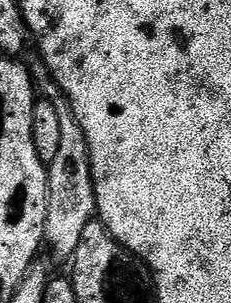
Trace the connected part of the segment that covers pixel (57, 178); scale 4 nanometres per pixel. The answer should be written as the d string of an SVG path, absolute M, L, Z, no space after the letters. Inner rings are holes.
M42 75L39 84L45 87L44 99L50 100L59 110L59 126L61 127L61 144L55 159L47 165L49 181L47 190L47 218L45 219L44 243L59 259L68 261L79 250L79 237L87 222L97 216L97 199L93 185L93 171L91 170L91 154L87 146L87 134L83 134L83 126L79 126L79 118L71 110L71 102L63 94L58 84L53 82L53 77Z

